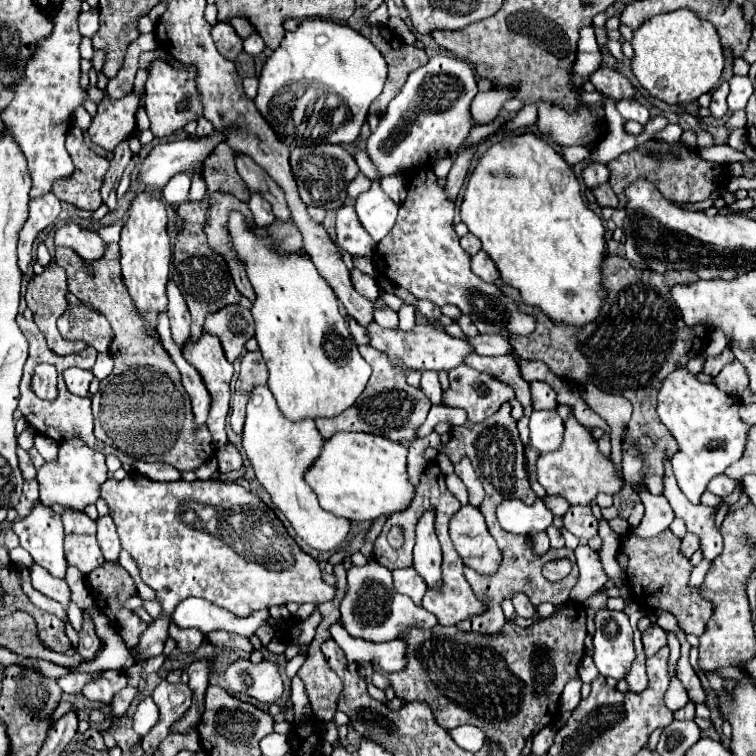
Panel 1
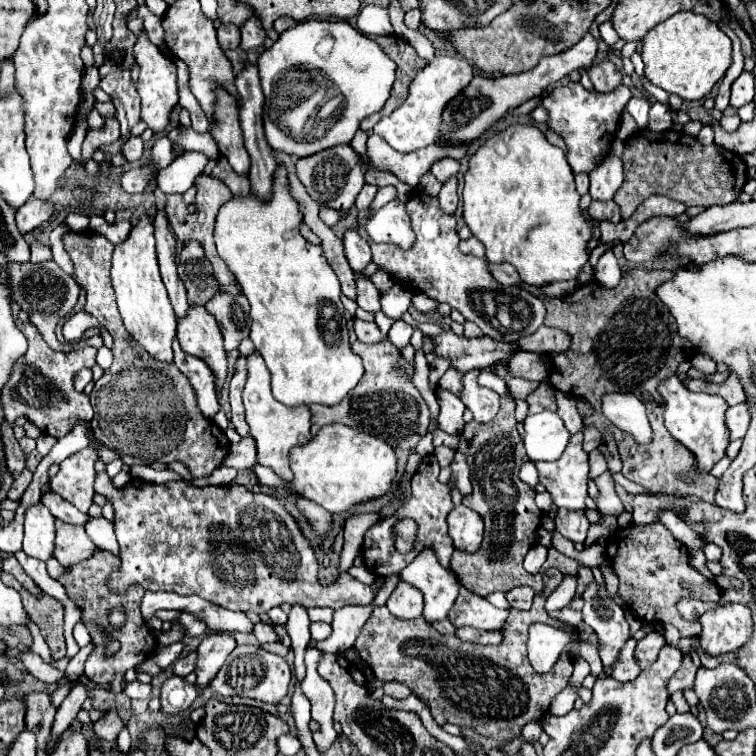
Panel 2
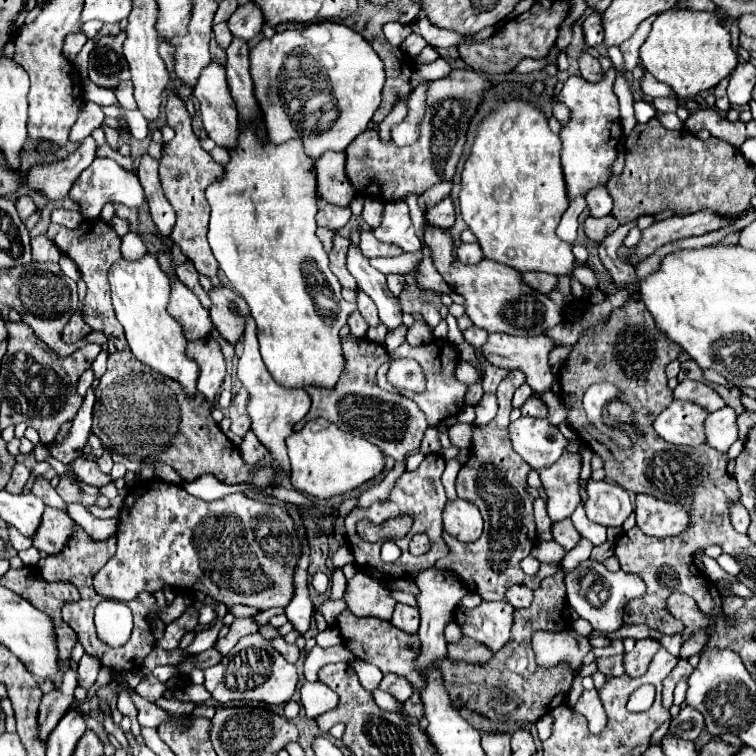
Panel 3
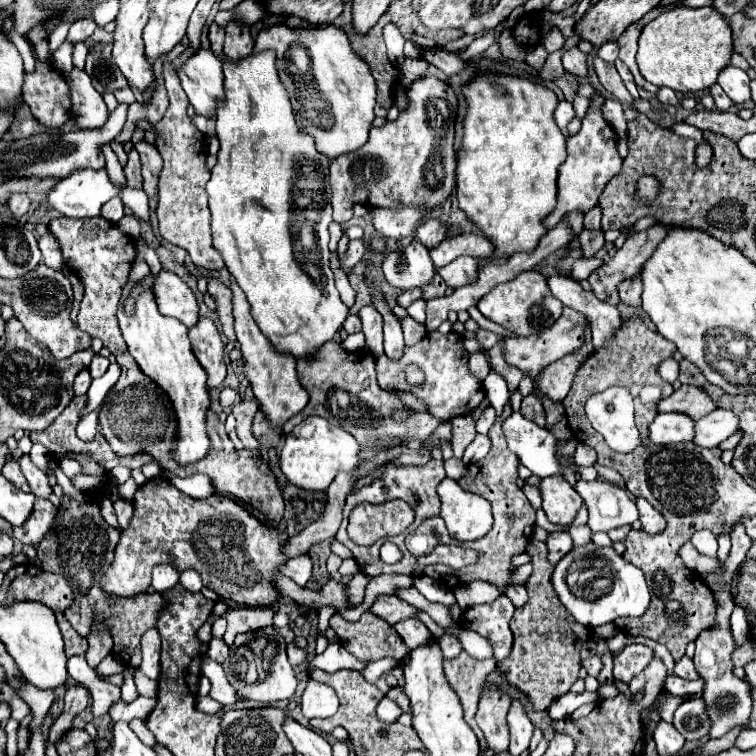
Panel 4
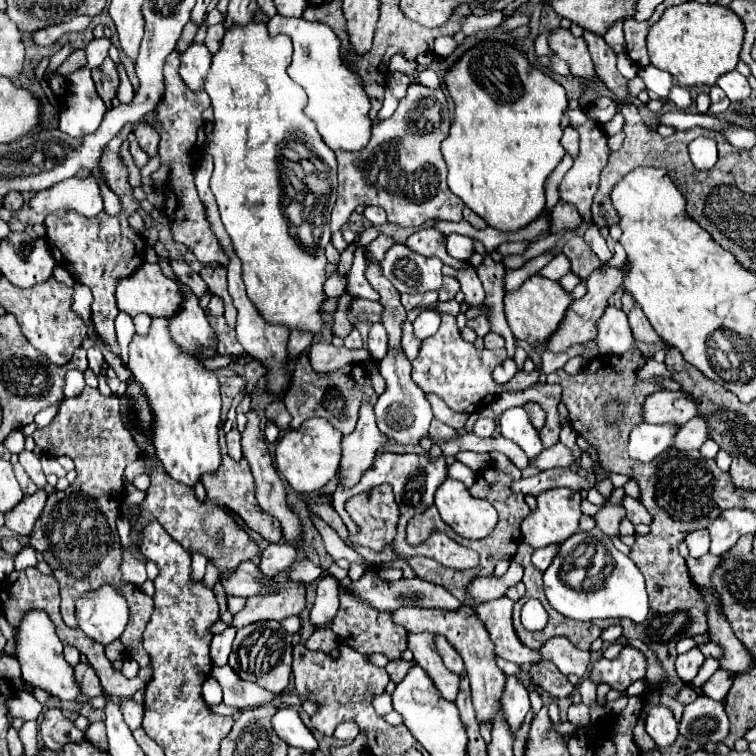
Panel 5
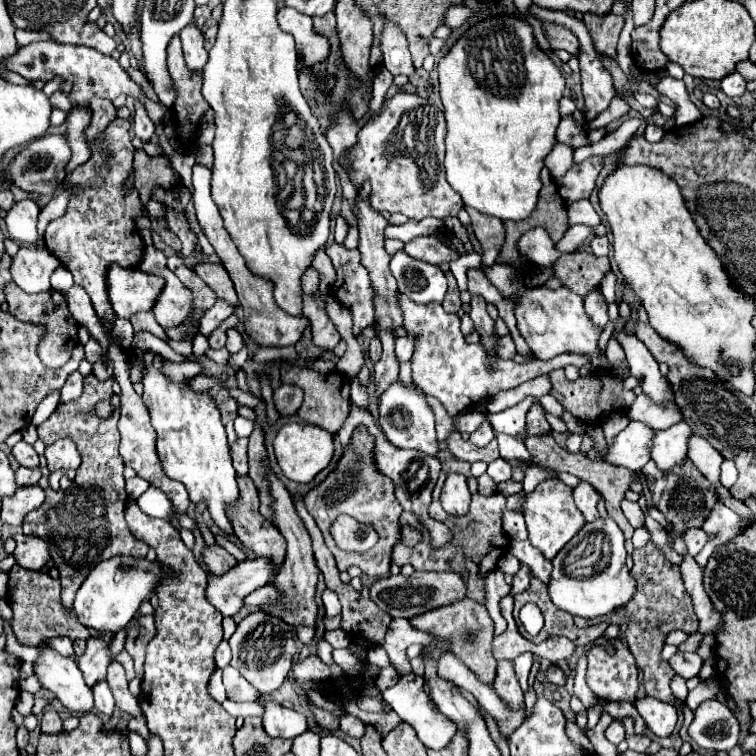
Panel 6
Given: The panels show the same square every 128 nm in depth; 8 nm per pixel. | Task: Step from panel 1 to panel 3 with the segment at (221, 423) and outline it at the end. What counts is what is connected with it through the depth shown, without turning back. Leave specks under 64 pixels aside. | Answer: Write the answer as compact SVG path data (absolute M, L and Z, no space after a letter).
M178 278L170 282L170 292L168 312L182 326L184 338L188 342L210 338L214 332L210 310L204 308L196 294L192 294Z

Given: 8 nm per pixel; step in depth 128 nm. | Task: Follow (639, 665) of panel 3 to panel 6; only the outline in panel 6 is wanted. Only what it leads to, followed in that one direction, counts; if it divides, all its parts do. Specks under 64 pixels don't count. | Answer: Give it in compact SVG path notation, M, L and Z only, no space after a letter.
M612 640L612 644L616 648L614 656L604 646L590 648L586 682L598 698L630 702L638 696L638 666L624 642Z

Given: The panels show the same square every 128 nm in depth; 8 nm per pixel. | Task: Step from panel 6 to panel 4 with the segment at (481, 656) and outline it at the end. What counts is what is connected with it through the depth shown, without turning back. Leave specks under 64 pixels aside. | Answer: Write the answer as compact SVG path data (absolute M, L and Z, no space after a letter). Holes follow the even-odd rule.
M380 594L368 612L384 618L388 624L396 624L400 620L406 620L408 616L416 616L416 608L400 600L396 594ZM484 686L476 712L476 722L484 732L486 746L494 750L494 754L508 750L510 742L510 732L506 722L508 708L510 708L510 698L506 694Z

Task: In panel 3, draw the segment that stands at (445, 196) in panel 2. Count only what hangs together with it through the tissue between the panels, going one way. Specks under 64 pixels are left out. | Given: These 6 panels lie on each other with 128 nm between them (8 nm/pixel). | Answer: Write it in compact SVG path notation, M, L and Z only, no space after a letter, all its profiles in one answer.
M448 194L444 200L440 200L436 206L432 206L426 212L426 220L434 226L442 226L442 228L450 228L456 220L456 212L454 212L454 200Z

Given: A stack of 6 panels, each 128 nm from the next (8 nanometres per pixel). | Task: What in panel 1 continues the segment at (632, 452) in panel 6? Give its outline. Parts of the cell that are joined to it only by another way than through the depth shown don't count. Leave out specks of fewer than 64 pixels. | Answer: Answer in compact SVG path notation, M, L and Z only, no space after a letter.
M686 368L672 372L662 382L658 392L658 416L678 442L678 452L672 456L672 468L680 490L684 490L692 504L700 504L706 484L744 454L750 426L742 422L738 414L740 404L740 398L728 396L714 384L700 382Z

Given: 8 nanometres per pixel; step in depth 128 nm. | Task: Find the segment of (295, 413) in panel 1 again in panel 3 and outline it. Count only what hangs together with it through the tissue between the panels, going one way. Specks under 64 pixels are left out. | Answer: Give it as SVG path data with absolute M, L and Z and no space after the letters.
M240 124L238 146L230 152L224 178L214 182L206 192L212 208L208 230L212 252L226 278L244 296L252 310L252 318L258 326L260 354L268 372L280 386L290 390L306 386L332 390L338 384L346 368L338 332L356 310L356 304L342 298L342 286L328 268L328 254L314 234L320 200L314 190L316 180L310 172L312 164L314 160L304 154L300 140L288 140L280 146L272 142L262 144L252 126Z

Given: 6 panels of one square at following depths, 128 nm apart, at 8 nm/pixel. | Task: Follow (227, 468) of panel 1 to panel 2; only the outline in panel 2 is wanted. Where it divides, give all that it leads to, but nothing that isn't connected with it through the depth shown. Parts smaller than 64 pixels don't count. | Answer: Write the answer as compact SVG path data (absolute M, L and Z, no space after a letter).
M246 436L238 444L232 444L228 450L228 456L222 462L224 466L236 468L236 470L248 470L256 464L256 446L252 444L252 438Z

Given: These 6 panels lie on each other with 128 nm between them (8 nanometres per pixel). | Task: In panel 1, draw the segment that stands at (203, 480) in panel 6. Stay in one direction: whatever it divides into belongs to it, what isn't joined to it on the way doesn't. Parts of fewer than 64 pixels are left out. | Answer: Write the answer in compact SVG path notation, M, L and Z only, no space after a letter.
M140 192L132 198L128 208L128 220L122 228L120 238L120 254L122 254L122 278L124 284L142 314L148 332L154 332L156 328L156 316L158 312L166 310L166 282L170 272L170 236L168 236L168 214L166 206L160 198Z

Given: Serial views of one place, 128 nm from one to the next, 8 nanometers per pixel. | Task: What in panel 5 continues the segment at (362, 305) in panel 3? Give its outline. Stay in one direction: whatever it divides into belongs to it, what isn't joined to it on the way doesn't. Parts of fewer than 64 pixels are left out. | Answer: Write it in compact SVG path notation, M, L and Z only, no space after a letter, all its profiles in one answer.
M374 322L370 326L366 346L368 346L368 350L376 362L380 362L384 358L384 352L388 350L388 334L386 334L386 328L382 322Z

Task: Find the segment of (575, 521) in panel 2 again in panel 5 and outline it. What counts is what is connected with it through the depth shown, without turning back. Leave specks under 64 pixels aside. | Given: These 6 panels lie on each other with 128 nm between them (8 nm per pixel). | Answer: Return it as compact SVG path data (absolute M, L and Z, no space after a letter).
M550 544L550 546L546 546L546 548L538 548L538 550L532 554L532 562L536 564L536 568L544 572L544 568L548 568L548 564L552 562L552 558L556 556L558 548L560 548L558 544Z

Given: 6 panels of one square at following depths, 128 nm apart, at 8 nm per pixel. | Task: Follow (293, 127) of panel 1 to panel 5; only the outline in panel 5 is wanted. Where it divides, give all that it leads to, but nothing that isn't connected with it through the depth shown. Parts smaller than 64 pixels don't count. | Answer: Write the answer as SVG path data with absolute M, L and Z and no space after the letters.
M274 16L268 20L268 34L286 34L292 40L294 54L288 66L288 76L300 84L308 94L308 104L304 114L316 124L318 134L324 144L332 150L362 150L370 140L372 120L368 112L372 108L368 94L364 92L362 80L356 72L348 70L340 58L340 38L334 30L320 22L306 22L304 18L284 18Z

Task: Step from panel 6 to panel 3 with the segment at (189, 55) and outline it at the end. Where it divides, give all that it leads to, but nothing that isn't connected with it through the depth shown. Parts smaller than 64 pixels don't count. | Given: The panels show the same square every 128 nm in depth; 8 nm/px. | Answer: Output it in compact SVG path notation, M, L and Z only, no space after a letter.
M214 62L200 74L192 92L200 100L200 116L208 136L222 148L234 150L238 144L238 110L230 96L224 68Z

